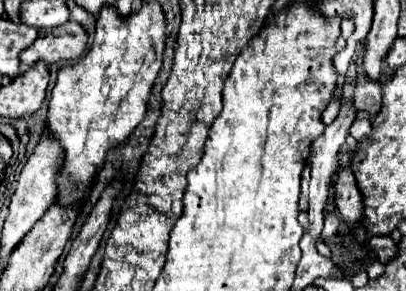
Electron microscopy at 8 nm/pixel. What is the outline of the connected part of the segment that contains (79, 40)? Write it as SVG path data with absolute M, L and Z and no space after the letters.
M68 21L60 29L48 31L46 39L42 39L40 31L38 39L20 53L20 63L30 67L38 61L44 61L48 65L58 61L74 61L82 55L86 41L88 41L86 31L78 23Z

